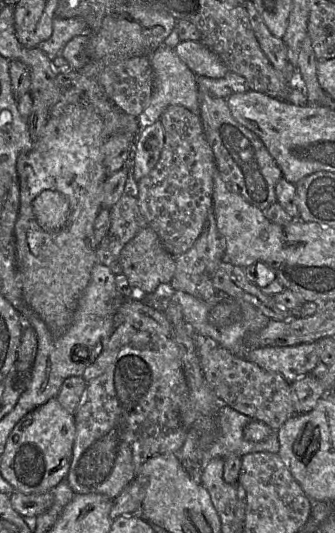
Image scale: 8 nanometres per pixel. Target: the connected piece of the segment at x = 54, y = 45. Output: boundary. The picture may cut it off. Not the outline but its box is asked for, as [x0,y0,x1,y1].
[38,17,87,58]

